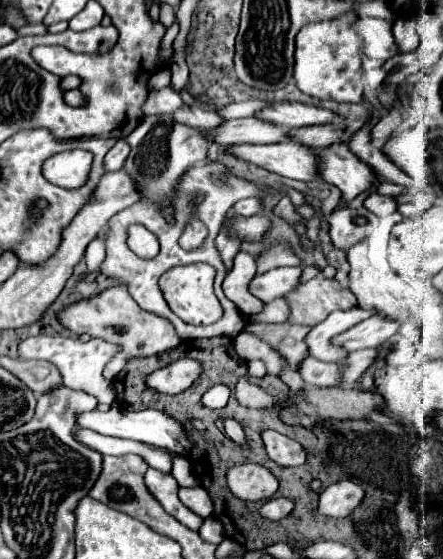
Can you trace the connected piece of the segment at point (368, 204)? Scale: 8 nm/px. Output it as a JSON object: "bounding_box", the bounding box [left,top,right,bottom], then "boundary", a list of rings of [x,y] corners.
{"bounding_box":[364,193,396,217],"boundary":[[[370,193],[364,199],[364,209],[368,209],[370,213],[382,217],[382,215],[388,215],[388,213],[394,213],[396,211],[396,201],[392,197],[384,197],[384,195],[378,195],[378,193]]]}

